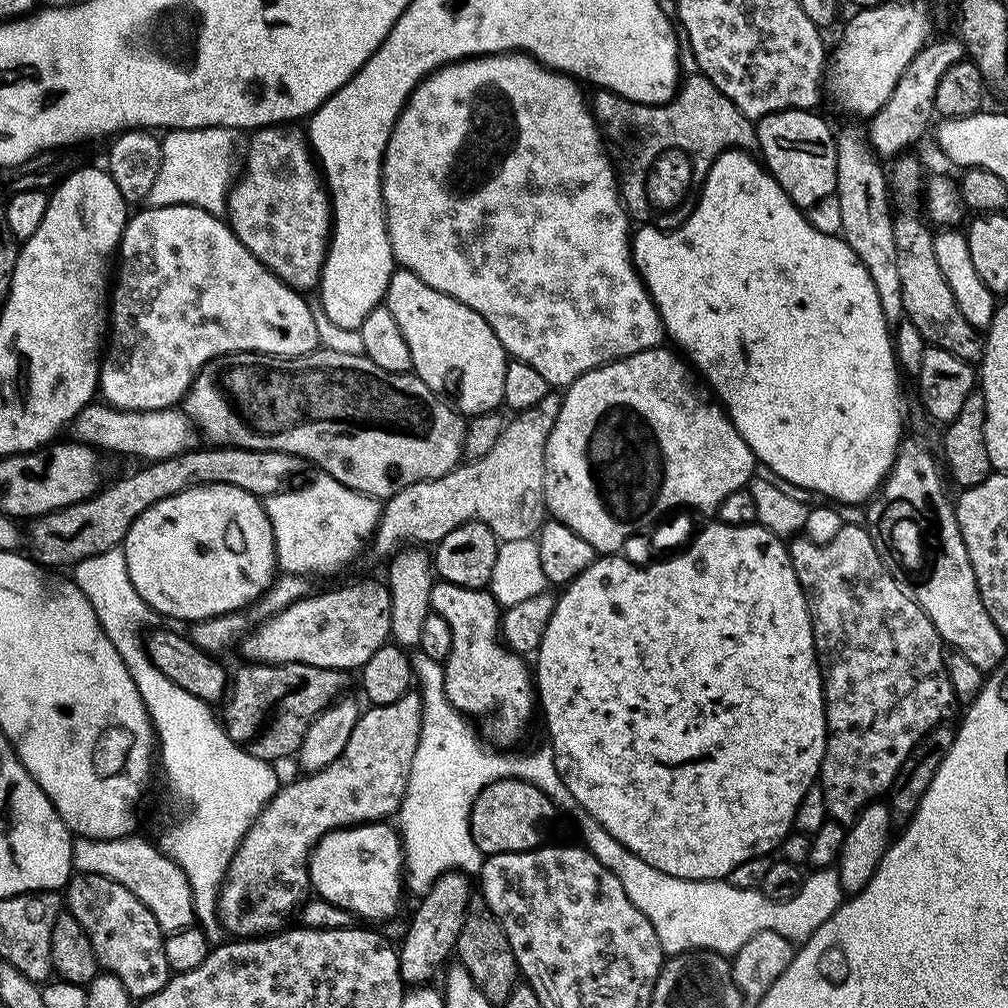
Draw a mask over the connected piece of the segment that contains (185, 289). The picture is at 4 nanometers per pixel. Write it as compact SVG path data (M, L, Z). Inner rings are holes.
M179 204L178 206L162 206L161 208L154 208L151 206L141 207L139 210L133 211L128 217L128 225L124 227L124 233L120 236L120 246L118 249L118 264L120 260L120 269L115 269L114 283L110 288L110 335L106 340L106 351L102 356L102 363L100 365L100 379L98 381L98 392L109 405L122 411L162 411L164 408L175 408L183 401L184 396L188 393L188 388L192 385L192 380L204 365L212 360L218 360L221 356L228 356L232 352L264 352L267 356L305 356L308 352L317 351L318 341L316 338L316 327L314 326L314 318L310 314L310 306L308 300L305 299L301 293L297 292L295 288L290 287L286 282L282 282L274 275L273 272L268 271L266 266L262 266L262 262L258 262L258 258L254 258L254 254L250 254L250 250L246 250L246 246L242 246L242 242L237 236L232 233L232 227L227 224L217 213L207 212L201 208L195 208L189 204Z

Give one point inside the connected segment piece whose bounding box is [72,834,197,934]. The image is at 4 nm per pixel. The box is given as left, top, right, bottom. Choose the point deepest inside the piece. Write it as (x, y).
(161, 885)

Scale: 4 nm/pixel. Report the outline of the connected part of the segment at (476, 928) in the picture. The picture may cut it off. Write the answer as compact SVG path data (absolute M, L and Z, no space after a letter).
M474 894L468 900L468 915L464 917L462 930L456 939L454 956L458 963L466 966L466 970L474 978L478 990L482 990L482 994L486 994L486 998L490 998L490 1002L494 1006L503 1006L506 998L510 998L510 994L517 986L518 969L514 950L510 950L510 942L498 922L498 918L488 908L483 895Z

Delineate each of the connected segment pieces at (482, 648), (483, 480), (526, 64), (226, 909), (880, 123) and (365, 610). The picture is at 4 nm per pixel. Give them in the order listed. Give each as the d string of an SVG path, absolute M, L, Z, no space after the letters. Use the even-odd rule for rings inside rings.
M437 579L430 590L430 602L432 603L432 611L437 612L442 618L446 618L446 626L450 626L450 634L452 635L452 649L450 650L447 660L443 661L442 664L444 670L444 697L453 708L456 708L469 718L475 718L475 716L492 716L493 730L504 740L514 739L515 736L527 726L528 719L532 716L532 704L534 708L534 680L530 675L529 665L528 668L524 665L524 663L526 663L525 657L517 656L515 652L510 651L507 646L502 643L501 637L498 635L502 612L496 600L492 597L491 591L485 590L484 588L467 588L466 586L458 586L454 582Z
M550 390L542 402L534 402L534 406L515 413L511 417L513 420L505 423L498 442L494 442L486 454L457 464L454 470L442 474L442 478L414 482L414 486L398 490L398 494L394 494L383 505L370 548L383 558L391 558L405 546L435 546L442 538L446 538L446 534L450 534L450 530L470 522L486 525L500 542L535 537L546 519L546 442L550 438L550 430L554 430L554 422L558 422L561 403L561 393Z
M498 52L494 56L474 56L471 60L458 60L454 64L448 64L436 72L431 72L425 80L421 80L417 88L410 94L410 98L406 102L406 106L390 134L390 142L386 146L386 154L384 155L384 165L380 168L384 213L388 219L388 237L392 247L393 261L403 271L418 274L418 278L422 278L422 282L426 282L426 286L434 286L434 290L438 290L466 306L470 306L470 310L474 310L491 326L498 338L498 342L502 342L502 346L509 357L534 366L534 370L538 370L538 374L542 374L542 378L546 378L546 382L550 386L573 384L579 376L586 374L591 368L600 368L604 364L611 364L612 361L620 359L621 356L633 356L651 348L661 347L665 343L664 340L666 340L664 323L660 317L660 312L657 310L654 301L652 301L652 295L648 292L648 287L644 285L644 281L637 274L636 266L632 262L630 228L628 232L628 216L630 216L630 212L620 200L618 172L614 167L613 157L612 160L608 157L609 145L606 143L605 133L600 131L600 125L597 124L596 117L592 115L589 97L584 97L583 90L585 91L573 77L544 67L544 65L538 63L534 57L529 56L526 52Z
M409 690L389 705L369 707L369 712L368 709L361 711L346 746L332 763L322 770L305 775L305 780L285 783L276 789L272 799L265 804L248 833L240 840L228 873L224 875L224 883L218 888L220 924L226 931L232 932L228 934L236 938L259 938L283 929L289 923L288 912L294 911L296 907L299 909L313 891L312 878L308 873L308 861L313 848L337 830L384 822L399 813L408 785L412 755L420 745L421 703L421 697Z
M955 35L948 36L945 40L933 38L925 44L924 49L906 66L894 94L890 94L890 102L878 110L870 118L872 125L867 125L866 135L872 151L881 158L895 158L907 153L911 144L916 144L924 135L929 135L934 124L936 107L934 94L938 94L938 82L942 82L942 74L950 70L952 64L965 59L964 43Z
M360 580L357 584L344 584L341 588L320 592L317 596L309 594L286 610L261 619L257 624L260 625L253 632L251 629L238 644L241 654L252 664L309 664L323 668L360 670L376 650L389 643L392 635L388 586L384 582L375 584L372 580Z

